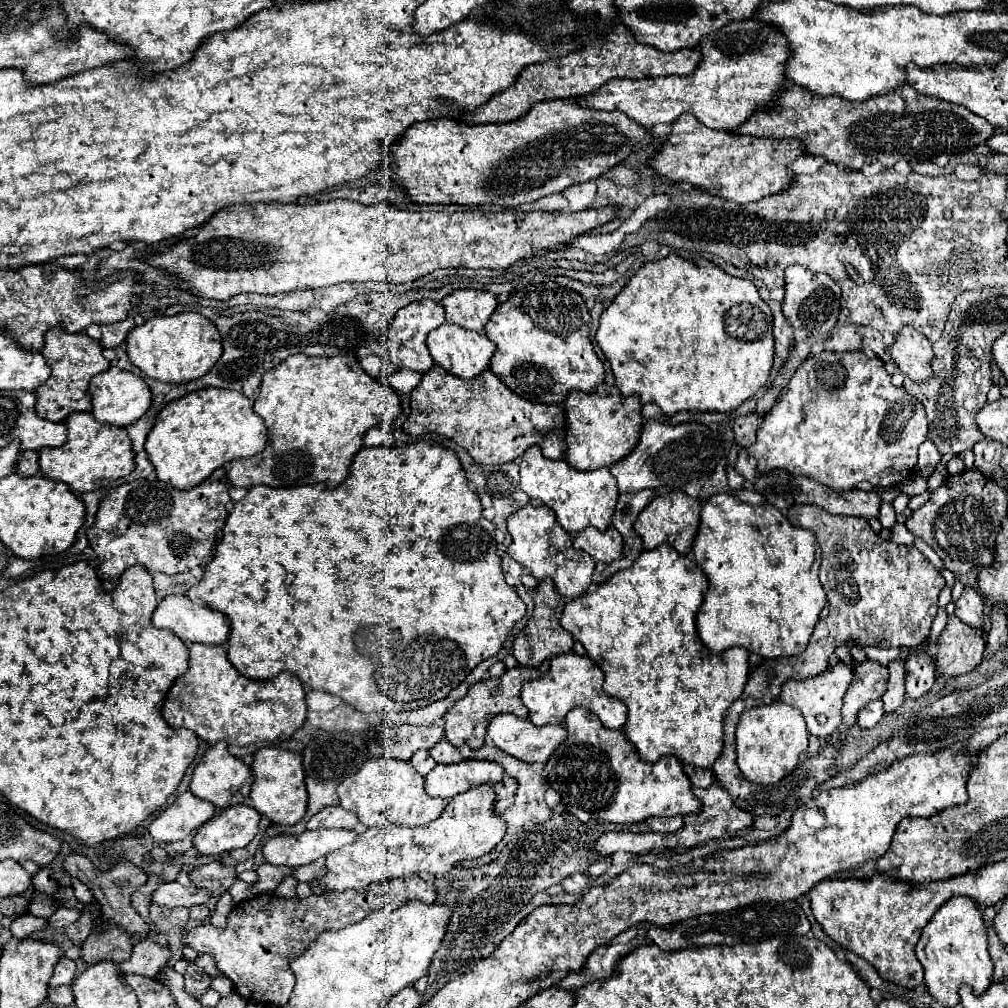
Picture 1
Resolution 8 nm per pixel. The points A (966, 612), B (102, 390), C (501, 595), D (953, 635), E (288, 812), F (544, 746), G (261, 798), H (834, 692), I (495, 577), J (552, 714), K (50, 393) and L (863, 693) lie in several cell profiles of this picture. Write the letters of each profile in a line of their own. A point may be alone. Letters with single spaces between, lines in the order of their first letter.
A
B
C I
D
E G
F
H
J
K
L

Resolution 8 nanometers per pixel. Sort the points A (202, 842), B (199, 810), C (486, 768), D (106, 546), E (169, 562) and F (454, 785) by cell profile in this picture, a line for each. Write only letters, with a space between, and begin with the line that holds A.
A
B
C F
D E

